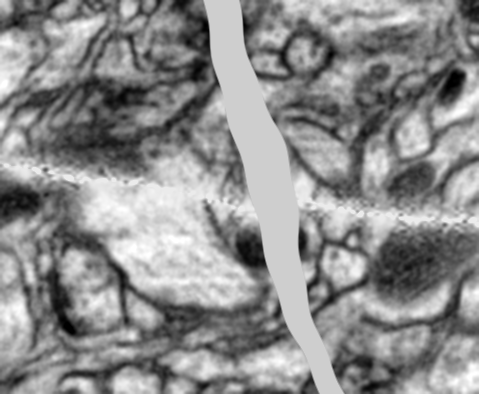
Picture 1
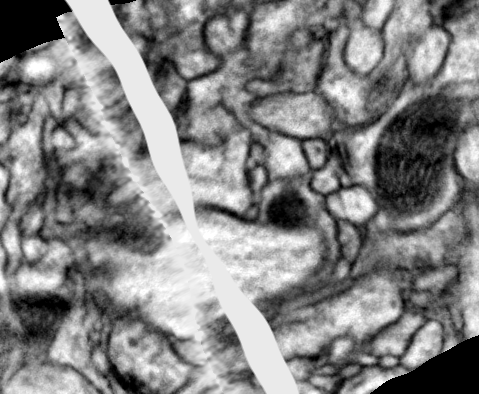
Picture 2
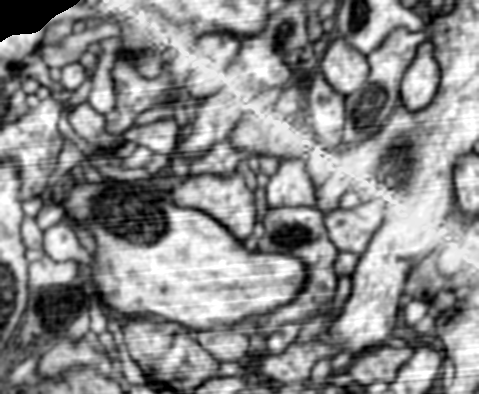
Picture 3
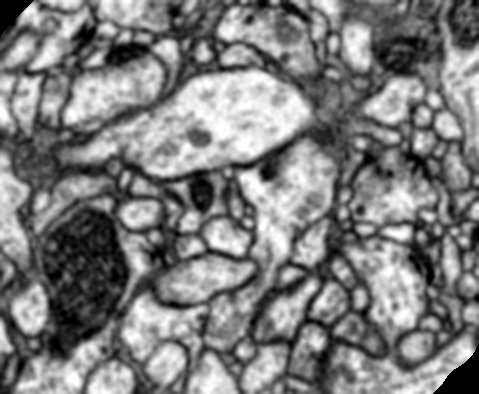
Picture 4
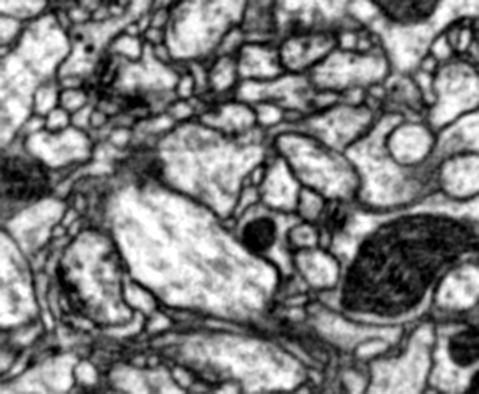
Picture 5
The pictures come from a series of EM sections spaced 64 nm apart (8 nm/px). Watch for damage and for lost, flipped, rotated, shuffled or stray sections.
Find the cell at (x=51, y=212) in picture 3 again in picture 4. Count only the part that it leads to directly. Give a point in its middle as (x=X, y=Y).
(x=423, y=140)

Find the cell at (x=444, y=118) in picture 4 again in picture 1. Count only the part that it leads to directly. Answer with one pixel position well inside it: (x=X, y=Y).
(x=2, y=121)

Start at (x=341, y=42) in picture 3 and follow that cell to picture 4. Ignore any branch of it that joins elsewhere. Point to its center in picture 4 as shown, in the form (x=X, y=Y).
(x=168, y=362)

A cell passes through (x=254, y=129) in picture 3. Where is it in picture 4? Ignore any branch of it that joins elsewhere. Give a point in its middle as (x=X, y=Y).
(x=194, y=281)

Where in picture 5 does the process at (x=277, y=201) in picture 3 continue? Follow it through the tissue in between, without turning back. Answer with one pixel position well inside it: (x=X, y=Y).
(x=280, y=190)

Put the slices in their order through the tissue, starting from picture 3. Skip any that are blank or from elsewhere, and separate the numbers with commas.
3, 1, 2, 5, 4

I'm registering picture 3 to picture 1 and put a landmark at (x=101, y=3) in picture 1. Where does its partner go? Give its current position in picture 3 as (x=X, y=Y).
(x=47, y=89)

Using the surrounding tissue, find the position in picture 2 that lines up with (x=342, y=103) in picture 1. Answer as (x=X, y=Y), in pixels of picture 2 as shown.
(x=285, y=61)

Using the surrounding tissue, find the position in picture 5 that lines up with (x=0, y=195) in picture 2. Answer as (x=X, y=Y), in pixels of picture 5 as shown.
(x=52, y=63)

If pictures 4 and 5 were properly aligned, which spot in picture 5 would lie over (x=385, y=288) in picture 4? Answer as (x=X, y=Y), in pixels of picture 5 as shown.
(x=212, y=28)

